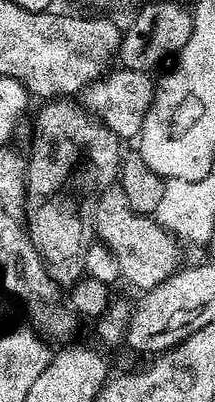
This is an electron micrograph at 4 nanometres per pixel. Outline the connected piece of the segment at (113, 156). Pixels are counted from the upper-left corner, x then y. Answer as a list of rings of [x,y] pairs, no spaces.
[[[47,100],[35,114],[35,131],[31,134],[31,158],[26,159],[27,164],[27,199],[25,200],[25,229],[31,238],[31,243],[37,248],[37,252],[43,261],[45,272],[49,272],[51,279],[55,281],[56,287],[70,288],[76,281],[84,277],[85,274],[85,252],[89,252],[91,243],[95,238],[95,202],[106,192],[108,188],[116,185],[119,168],[121,165],[120,139],[115,137],[108,126],[103,125],[94,114],[89,113],[78,101],[75,100]]]

